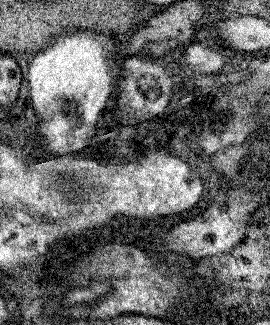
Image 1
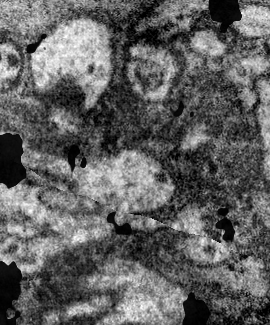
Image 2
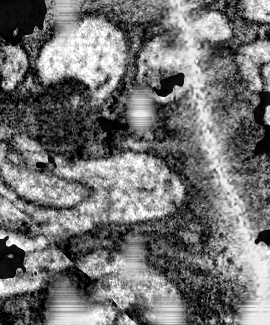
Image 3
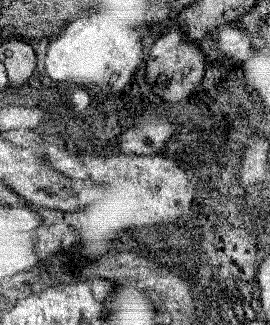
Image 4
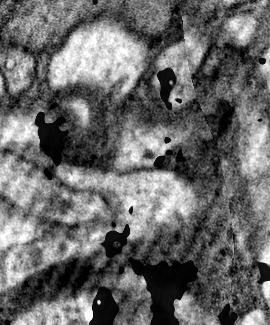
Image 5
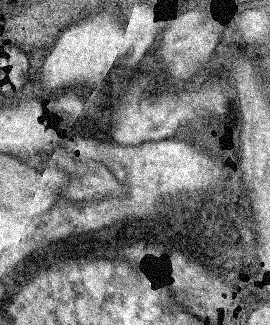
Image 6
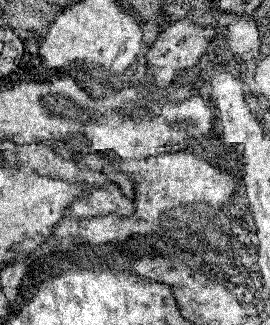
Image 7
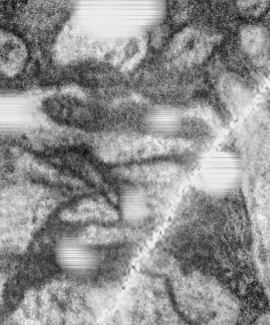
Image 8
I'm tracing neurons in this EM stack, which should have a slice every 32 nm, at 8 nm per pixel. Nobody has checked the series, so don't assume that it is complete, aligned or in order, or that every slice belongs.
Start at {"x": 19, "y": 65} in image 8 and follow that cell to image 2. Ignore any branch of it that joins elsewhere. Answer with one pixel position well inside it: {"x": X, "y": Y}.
{"x": 3, "y": 57}

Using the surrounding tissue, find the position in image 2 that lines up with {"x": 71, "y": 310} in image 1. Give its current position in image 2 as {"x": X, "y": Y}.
{"x": 71, "y": 323}

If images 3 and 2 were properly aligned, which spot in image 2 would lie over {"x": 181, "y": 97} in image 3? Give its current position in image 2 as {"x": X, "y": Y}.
{"x": 170, "y": 93}

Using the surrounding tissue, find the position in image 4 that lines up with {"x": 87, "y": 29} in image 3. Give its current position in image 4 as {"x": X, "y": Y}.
{"x": 94, "y": 31}

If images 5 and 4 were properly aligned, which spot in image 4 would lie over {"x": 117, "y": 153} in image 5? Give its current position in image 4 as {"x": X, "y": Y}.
{"x": 117, "y": 140}

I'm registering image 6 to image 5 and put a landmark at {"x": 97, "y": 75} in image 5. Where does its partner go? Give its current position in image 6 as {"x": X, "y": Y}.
{"x": 91, "y": 77}

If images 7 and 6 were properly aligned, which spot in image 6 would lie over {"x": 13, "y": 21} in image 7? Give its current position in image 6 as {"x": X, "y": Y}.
{"x": 18, "y": 35}

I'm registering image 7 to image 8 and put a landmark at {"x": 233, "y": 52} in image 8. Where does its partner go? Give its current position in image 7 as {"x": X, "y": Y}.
{"x": 227, "y": 47}

